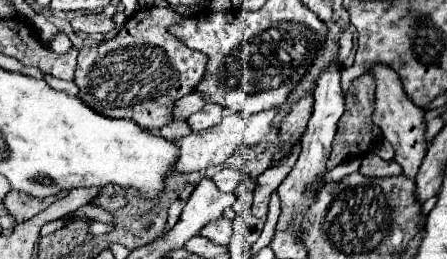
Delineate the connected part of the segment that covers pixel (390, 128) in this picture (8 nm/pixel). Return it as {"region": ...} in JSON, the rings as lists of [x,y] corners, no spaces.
{"region":[[[374,63],[368,73],[374,75],[374,81],[376,81],[376,99],[374,99],[372,121],[382,129],[384,139],[392,143],[392,147],[396,151],[396,159],[394,161],[400,163],[400,167],[404,169],[404,175],[414,179],[416,173],[418,173],[418,167],[420,167],[420,163],[422,163],[422,159],[426,155],[424,111],[420,107],[416,107],[414,103],[410,103],[410,99],[402,91],[402,81],[400,81],[398,73],[392,71],[392,67]]]}

